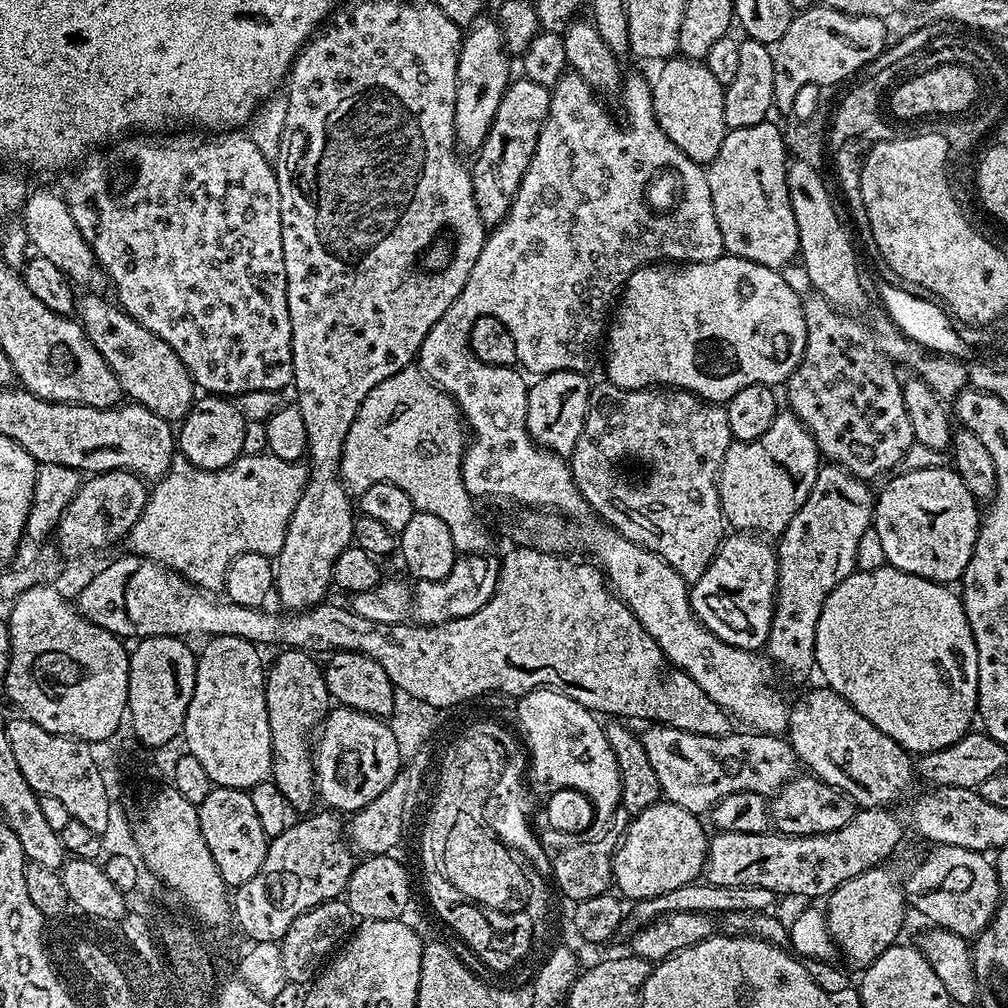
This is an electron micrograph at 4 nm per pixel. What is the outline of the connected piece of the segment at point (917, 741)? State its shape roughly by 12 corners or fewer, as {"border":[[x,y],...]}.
{"border":[[852,573],[816,631],[823,683],[909,754],[978,716],[951,587]]}

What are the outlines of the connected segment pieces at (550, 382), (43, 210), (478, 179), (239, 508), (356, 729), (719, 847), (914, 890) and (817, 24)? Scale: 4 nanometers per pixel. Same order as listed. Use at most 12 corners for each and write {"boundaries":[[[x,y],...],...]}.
{"boundaries":[[[550,372],[528,390],[532,441],[571,457],[589,377]],[[33,189],[20,219],[33,251],[73,285],[106,277],[59,191]],[[513,79],[470,168],[500,224],[534,158],[549,89]],[[173,459],[126,537],[223,589],[238,554],[275,558],[307,463]],[[336,706],[314,744],[321,801],[365,808],[402,759],[379,716]],[[888,808],[813,836],[717,831],[707,883],[826,898],[904,836]],[[935,845],[903,881],[929,925],[975,938],[1002,889],[985,853]],[[813,6],[775,44],[774,104],[886,48],[885,21]]]}

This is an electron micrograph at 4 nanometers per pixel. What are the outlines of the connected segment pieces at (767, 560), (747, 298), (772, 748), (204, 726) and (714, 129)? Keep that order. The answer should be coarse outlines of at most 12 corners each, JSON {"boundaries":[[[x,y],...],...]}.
{"boundaries":[[[720,543],[688,597],[706,630],[754,652],[776,609],[776,548]],[[727,254],[634,270],[607,383],[723,405],[804,357],[801,293]],[[667,726],[640,741],[663,799],[708,814],[798,772],[780,736]],[[261,649],[198,652],[182,740],[215,787],[272,775]],[[699,60],[651,81],[658,126],[695,164],[724,141],[725,85]]]}

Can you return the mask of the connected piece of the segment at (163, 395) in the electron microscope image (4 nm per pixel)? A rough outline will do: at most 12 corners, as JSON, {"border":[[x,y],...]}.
{"border":[[100,294],[75,315],[121,393],[169,422],[198,389],[158,334]]}

